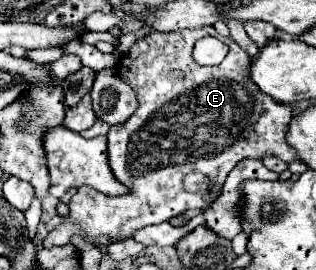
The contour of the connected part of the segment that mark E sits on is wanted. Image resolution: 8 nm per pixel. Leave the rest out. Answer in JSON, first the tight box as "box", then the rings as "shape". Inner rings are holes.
{"box":[42,27,296,249],"shape":[[[214,27],[204,29],[192,29],[182,33],[160,33],[152,31],[146,37],[140,37],[134,41],[134,45],[124,53],[116,63],[116,73],[120,79],[124,79],[138,97],[138,109],[136,113],[124,123],[116,125],[108,131],[108,165],[114,173],[114,177],[128,187],[128,193],[108,197],[94,187],[82,185],[74,197],[70,199],[68,207],[70,213],[62,219],[58,227],[54,227],[44,239],[42,247],[64,247],[70,245],[70,239],[74,235],[80,235],[84,241],[92,243],[98,249],[108,247],[114,241],[122,241],[132,237],[138,229],[146,225],[164,223],[170,217],[182,215],[188,209],[206,209],[214,201],[214,193],[210,195],[192,195],[182,189],[182,177],[192,171],[200,171],[206,177],[210,177],[216,183],[216,193],[220,193],[228,173],[244,159],[258,159],[264,157],[276,157],[284,163],[296,161],[296,149],[286,141],[288,125],[294,117],[292,105],[284,105],[262,93],[256,83],[248,77],[250,57],[248,53],[230,37],[222,37]],[[212,35],[224,41],[230,47],[230,53],[222,61],[222,65],[216,67],[202,67],[192,59],[192,47],[198,39]],[[174,71],[184,73],[182,81],[170,79]]]}

